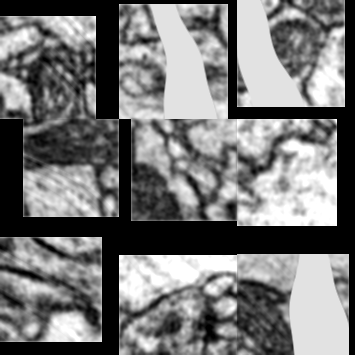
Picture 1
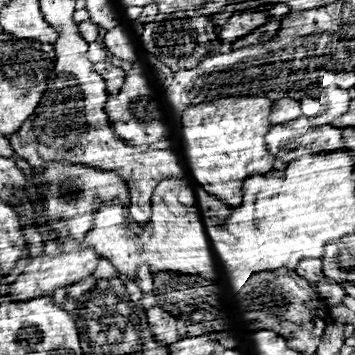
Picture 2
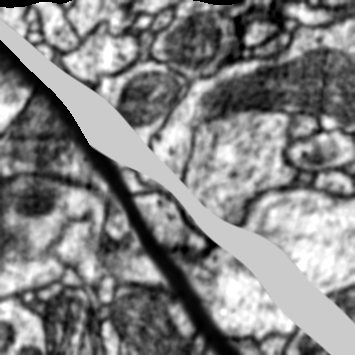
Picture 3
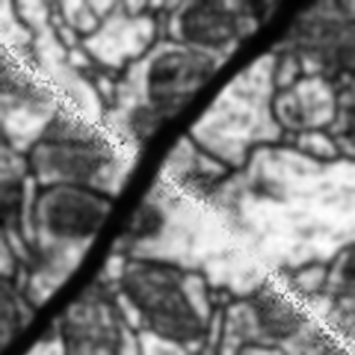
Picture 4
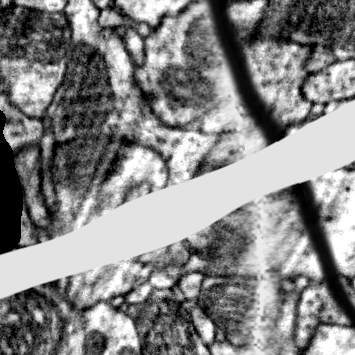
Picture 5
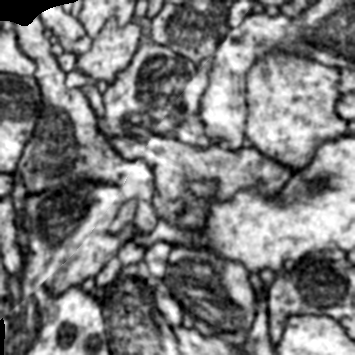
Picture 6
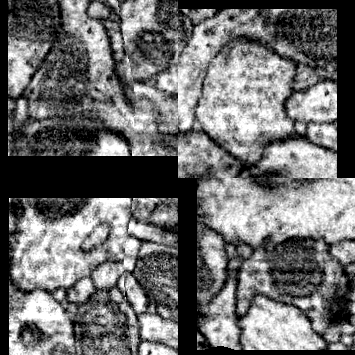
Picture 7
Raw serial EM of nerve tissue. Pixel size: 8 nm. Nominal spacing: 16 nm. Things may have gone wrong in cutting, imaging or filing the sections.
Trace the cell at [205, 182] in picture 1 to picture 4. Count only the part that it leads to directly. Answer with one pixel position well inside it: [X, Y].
[104, 84]

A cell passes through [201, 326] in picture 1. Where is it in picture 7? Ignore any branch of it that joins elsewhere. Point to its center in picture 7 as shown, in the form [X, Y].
[301, 272]

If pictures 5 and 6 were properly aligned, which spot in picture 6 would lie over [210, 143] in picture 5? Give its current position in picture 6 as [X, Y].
[189, 154]

